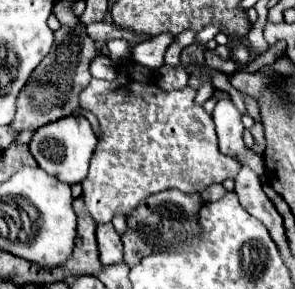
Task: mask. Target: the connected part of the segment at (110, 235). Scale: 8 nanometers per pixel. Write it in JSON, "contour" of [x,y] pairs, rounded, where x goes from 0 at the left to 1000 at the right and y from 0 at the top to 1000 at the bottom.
{"contour":[[[329,779],[329,834],[336,834],[336,889],[356,924],[424,910],[417,896],[417,834],[383,779]]]}

